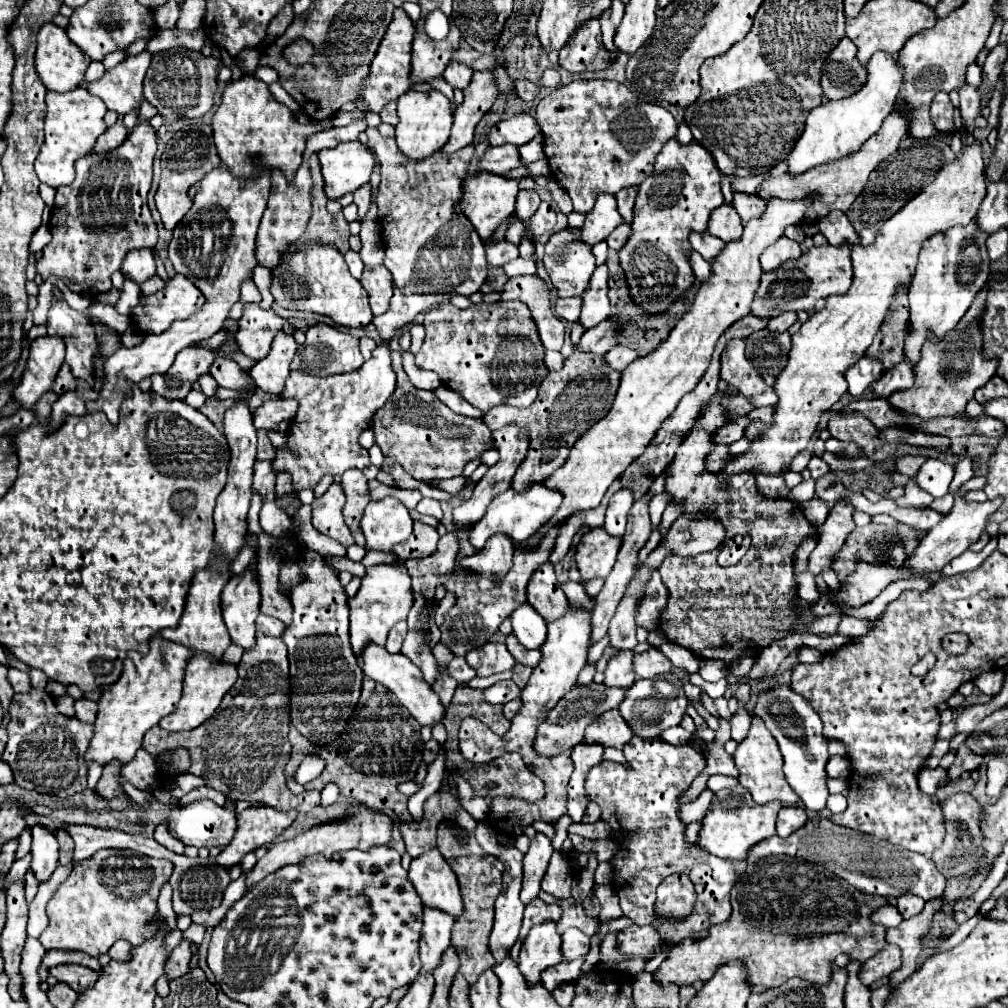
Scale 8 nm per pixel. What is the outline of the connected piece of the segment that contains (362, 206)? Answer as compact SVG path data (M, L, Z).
M370 184L366 186L361 186L358 190L353 193L354 204L358 206L358 220L362 222L368 208L370 208Z

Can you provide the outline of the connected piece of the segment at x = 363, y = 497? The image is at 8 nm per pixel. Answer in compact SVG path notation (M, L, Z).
M348 470L342 474L342 488L346 494L346 504L344 504L346 526L352 530L356 544L364 546L364 534L362 534L358 524L360 524L360 518L364 514L366 504L370 502L366 476L360 470Z

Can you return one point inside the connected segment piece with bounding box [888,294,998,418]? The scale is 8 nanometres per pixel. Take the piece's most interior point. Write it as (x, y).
(950, 369)

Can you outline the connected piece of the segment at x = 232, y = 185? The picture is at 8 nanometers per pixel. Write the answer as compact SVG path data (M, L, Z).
M222 164L192 186L190 196L194 204L190 212L172 230L168 254L174 264L174 270L178 274L184 274L190 282L194 282L200 288L200 292L206 298L206 304L192 318L174 322L166 332L148 334L140 346L116 350L104 362L106 384L102 386L98 400L88 402L88 412L102 410L110 422L116 422L120 402L130 394L132 386L124 384L124 380L140 382L142 378L152 376L156 372L166 374L180 350L194 346L196 342L206 340L222 330L230 308L240 300L242 280L250 278L256 266L254 242L270 194L270 176L270 168L260 168L258 176L236 178Z

